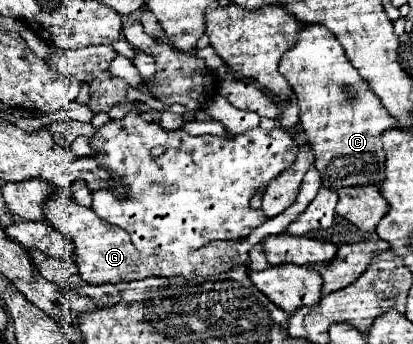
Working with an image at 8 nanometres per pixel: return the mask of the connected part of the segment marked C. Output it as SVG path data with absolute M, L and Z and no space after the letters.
M305 26L297 44L283 54L279 72L297 96L299 120L307 134L307 144L315 152L313 166L319 170L323 186L333 192L347 186L379 186L385 164L381 134L397 122L369 92L337 38L325 26Z

